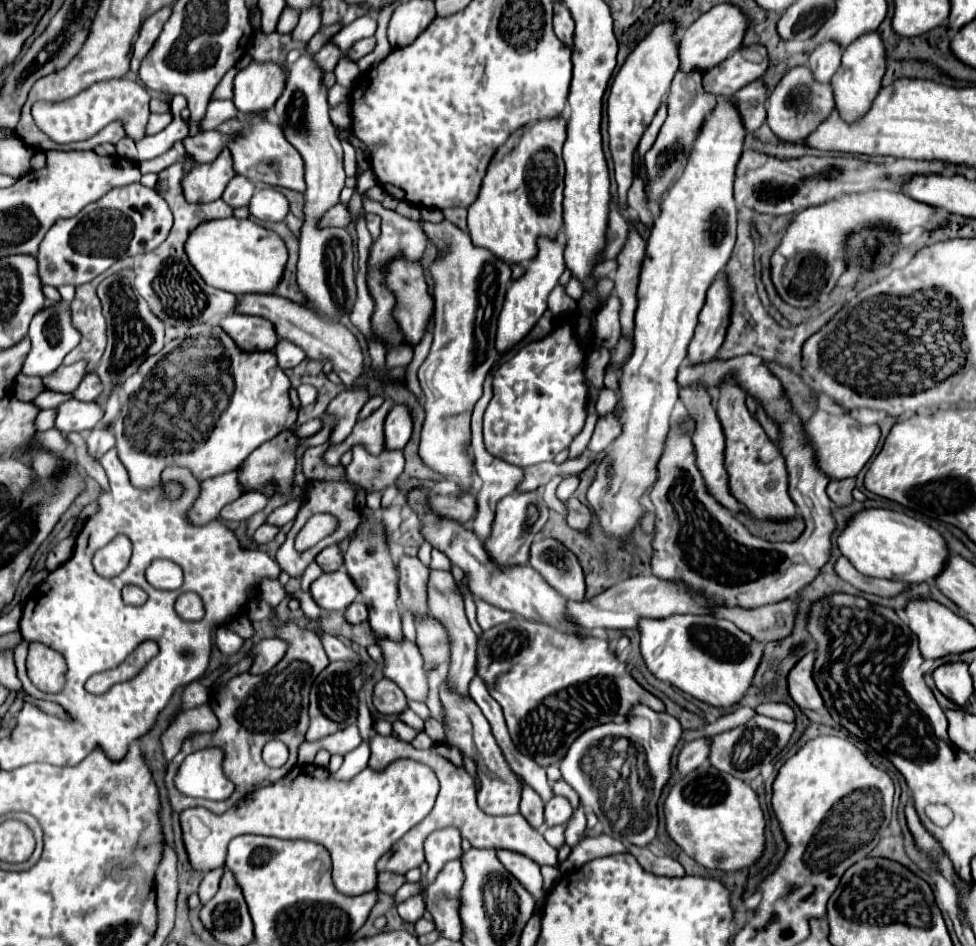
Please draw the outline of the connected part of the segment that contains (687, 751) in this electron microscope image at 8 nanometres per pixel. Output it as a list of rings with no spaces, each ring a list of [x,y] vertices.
[[[699,738],[699,740],[693,740],[689,744],[683,746],[683,750],[679,752],[679,758],[677,758],[677,770],[681,774],[689,774],[691,770],[699,768],[701,762],[709,756],[709,742],[707,738]]]

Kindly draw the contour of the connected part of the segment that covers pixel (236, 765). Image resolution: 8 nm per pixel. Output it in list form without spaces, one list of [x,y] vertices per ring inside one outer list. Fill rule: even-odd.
[[[285,624],[279,628],[279,638],[289,642],[285,658],[267,674],[241,674],[233,678],[225,688],[215,692],[211,698],[211,706],[219,718],[219,728],[211,734],[195,734],[189,740],[185,740],[181,752],[169,762],[165,786],[175,812],[183,812],[191,806],[205,806],[211,812],[225,812],[253,790],[277,782],[297,764],[297,748],[301,742],[305,742],[305,732],[309,726],[309,690],[315,678],[329,666],[329,658],[323,650],[319,636],[311,630],[301,630],[295,624]],[[273,738],[281,740],[289,748],[289,760],[281,768],[269,768],[261,760],[263,746]],[[205,746],[221,746],[225,750],[223,770],[237,788],[235,794],[225,802],[199,802],[175,790],[175,770],[179,770],[187,754],[193,754],[195,750],[201,750]]]

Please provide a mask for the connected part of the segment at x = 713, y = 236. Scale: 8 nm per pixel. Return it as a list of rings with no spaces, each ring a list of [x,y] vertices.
[[[719,98],[715,110],[705,120],[701,134],[697,136],[695,148],[687,160],[687,166],[681,178],[665,194],[661,202],[661,214],[655,220],[647,240],[645,258],[639,272],[639,286],[637,286],[639,306],[635,312],[635,350],[629,362],[623,366],[623,374],[621,374],[623,404],[619,406],[621,406],[623,432],[613,442],[613,450],[609,452],[609,456],[599,464],[597,478],[587,492],[589,508],[599,518],[603,530],[617,538],[625,538],[643,516],[639,498],[657,478],[655,466],[663,452],[663,444],[669,432],[671,410],[675,406],[675,400],[679,398],[679,386],[675,382],[677,368],[687,358],[687,346],[695,334],[699,310],[703,308],[707,290],[711,282],[715,280],[715,276],[725,268],[731,256],[731,250],[735,246],[737,208],[733,202],[733,178],[735,178],[737,160],[743,150],[743,138],[745,138],[745,130],[739,120],[737,108],[729,102],[729,98]]]

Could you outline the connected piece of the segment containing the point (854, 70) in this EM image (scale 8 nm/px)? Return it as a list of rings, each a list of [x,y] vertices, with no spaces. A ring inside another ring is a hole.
[[[877,32],[861,36],[859,42],[853,42],[843,50],[843,60],[839,70],[835,72],[835,78],[831,80],[831,88],[835,94],[835,110],[839,110],[839,116],[845,122],[857,122],[859,118],[863,118],[863,114],[867,114],[871,102],[879,94],[883,74],[885,74],[885,48]]]

